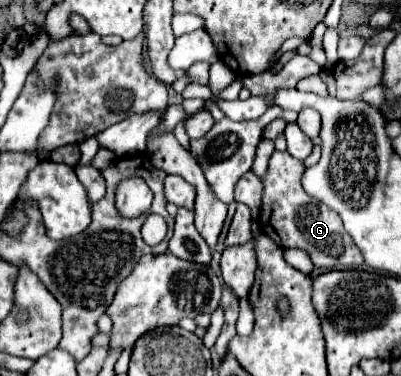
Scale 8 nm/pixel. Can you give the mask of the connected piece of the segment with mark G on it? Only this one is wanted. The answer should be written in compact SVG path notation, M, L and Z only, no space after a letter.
M274 151L268 163L268 171L262 177L264 193L260 207L260 229L272 237L282 249L302 249L310 255L312 263L322 269L358 269L364 259L356 249L352 237L342 227L340 217L328 209L324 203L308 197L300 185L300 177L304 173L302 161L294 159L290 153Z

